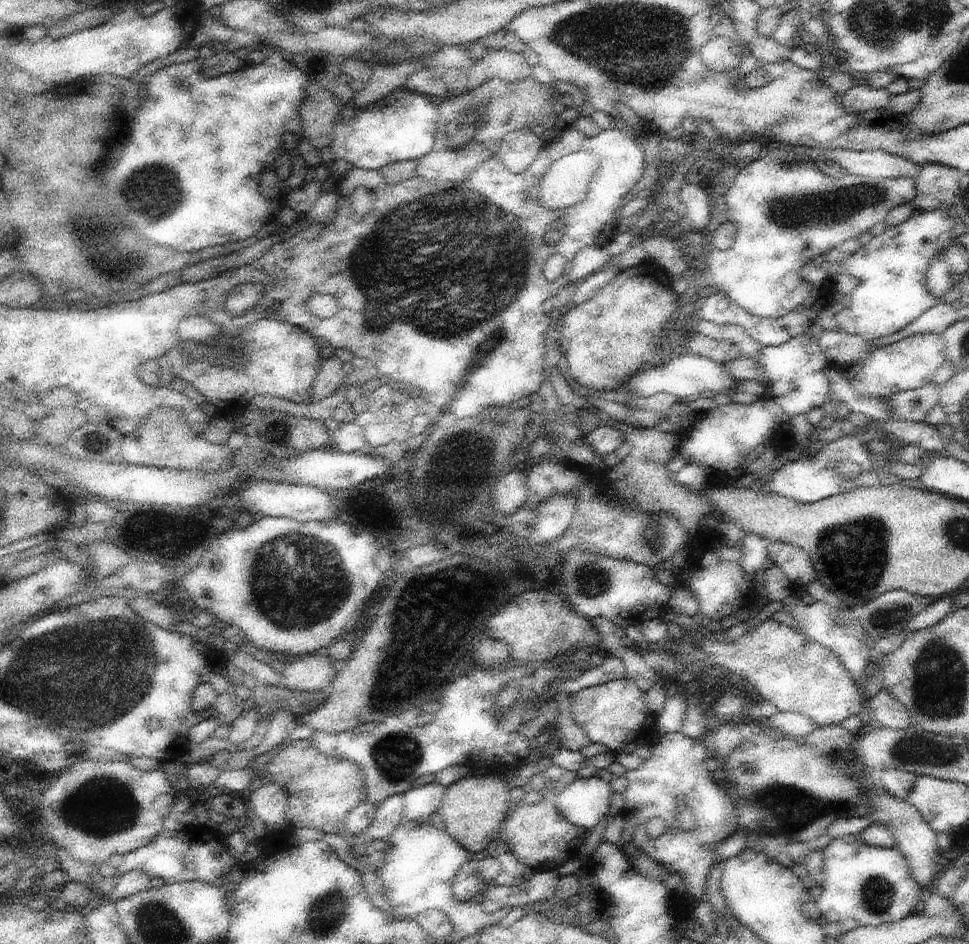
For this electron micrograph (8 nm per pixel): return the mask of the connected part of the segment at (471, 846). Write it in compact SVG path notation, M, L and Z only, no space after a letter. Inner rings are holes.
M495 771L483 775L468 775L447 786L438 810L443 818L444 830L457 840L462 848L479 856L489 842L501 836L501 824L508 816L510 789L504 777Z

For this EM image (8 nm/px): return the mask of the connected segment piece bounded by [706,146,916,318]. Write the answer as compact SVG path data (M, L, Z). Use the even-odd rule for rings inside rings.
M766 146L766 150L759 156L759 158L752 159L742 163L740 165L739 173L737 174L734 184L731 186L725 199L720 199L720 204L728 211L728 218L734 224L736 224L738 232L735 236L734 244L726 250L715 249L712 252L710 258L710 270L712 270L712 278L716 282L716 286L720 290L728 295L736 304L743 306L750 314L758 315L761 317L776 317L782 318L789 312L792 312L795 308L798 308L809 295L811 284L801 277L801 268L810 262L818 262L821 257L829 250L836 248L838 245L845 243L846 241L853 241L854 239L860 239L862 235L865 235L876 224L885 222L886 214L892 210L895 206L900 204L906 204L906 202L912 202L915 197L915 180L910 177L898 177L897 179L891 178L875 178L868 177L866 175L846 175L839 180L826 175L820 169L817 169L810 161L803 157L796 157L793 153L790 153L785 146Z

